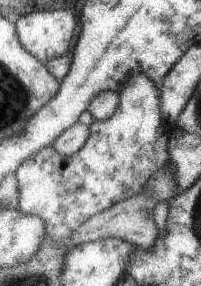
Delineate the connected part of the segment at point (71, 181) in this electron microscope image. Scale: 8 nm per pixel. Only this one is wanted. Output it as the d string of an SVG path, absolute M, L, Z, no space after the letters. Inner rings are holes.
M148 75L131 77L119 92L121 96L118 110L107 121L96 121L90 125L91 137L76 154L67 157L60 154L53 145L48 145L39 153L25 160L17 170L21 190L19 208L24 212L40 215L47 226L47 237L60 247L65 247L75 236L77 229L90 218L103 213L116 203L126 200L142 190L150 177L171 160L166 148L173 126L163 119L160 108L160 85Z

